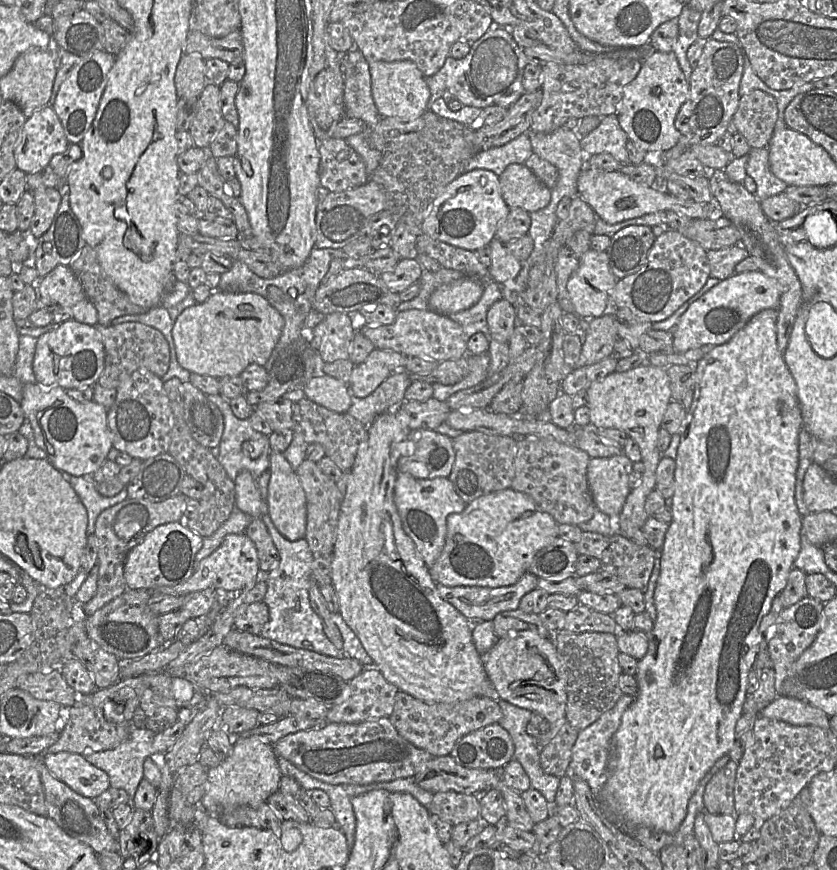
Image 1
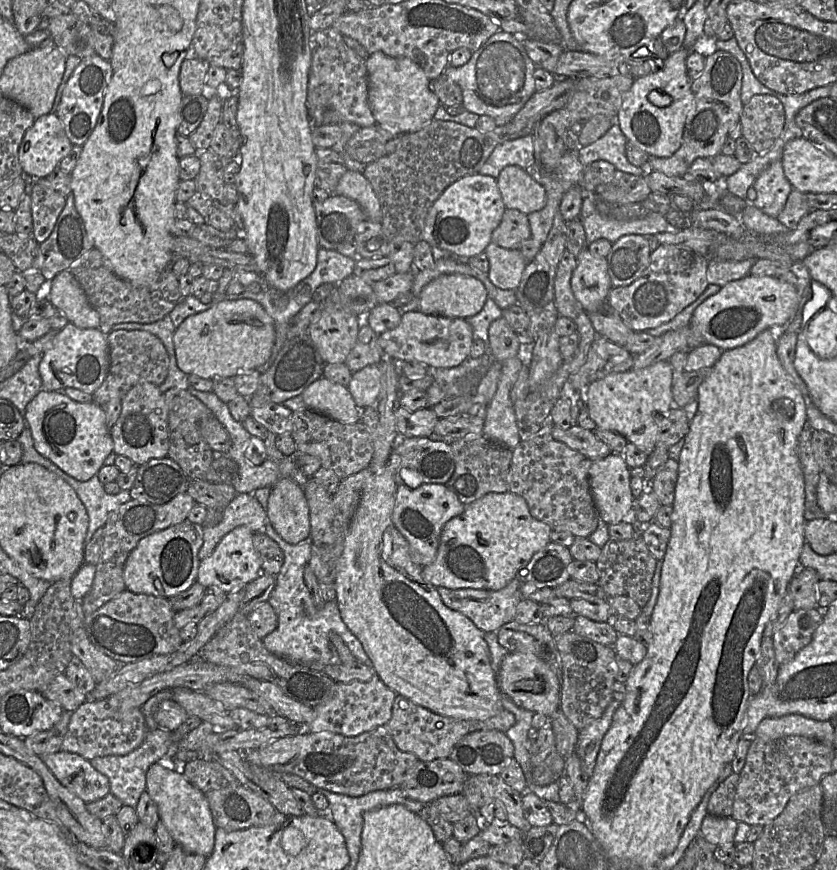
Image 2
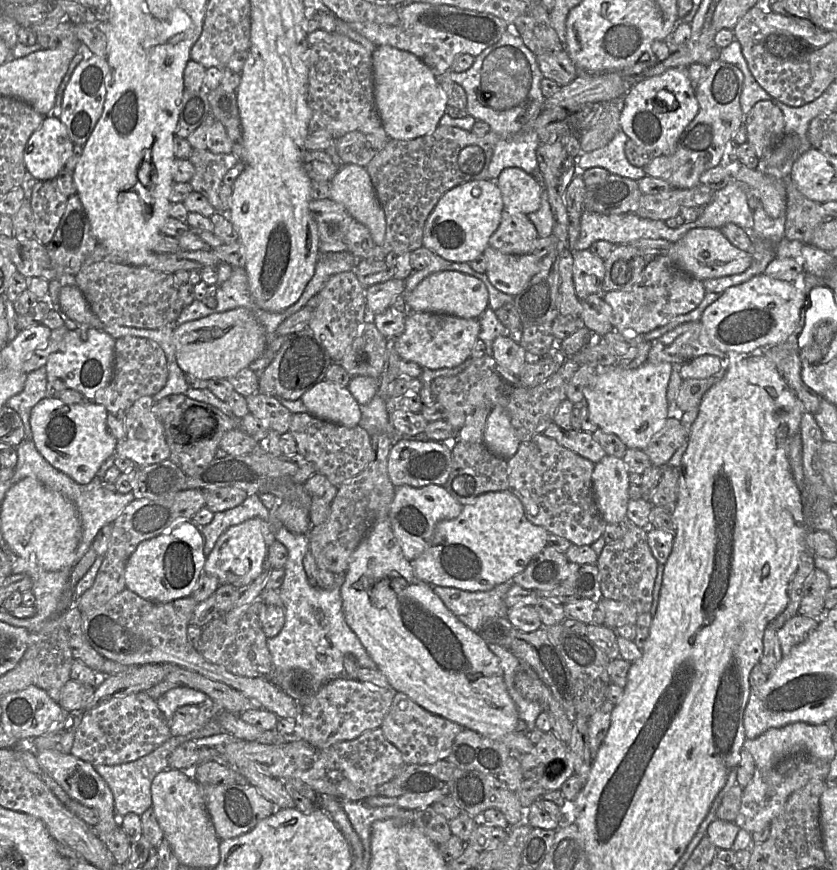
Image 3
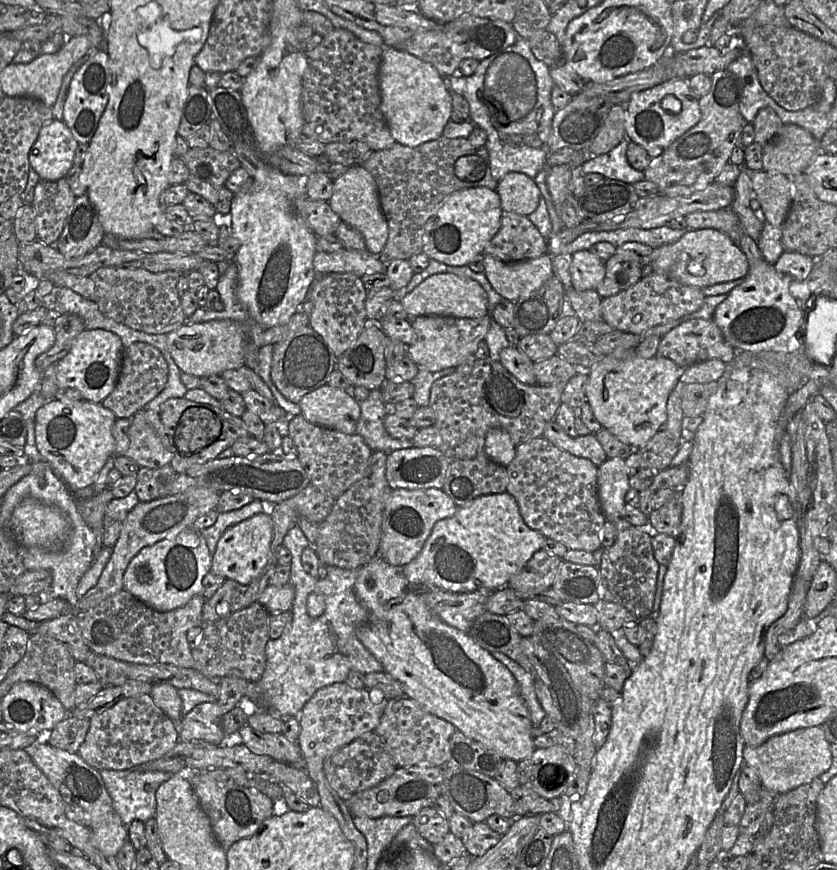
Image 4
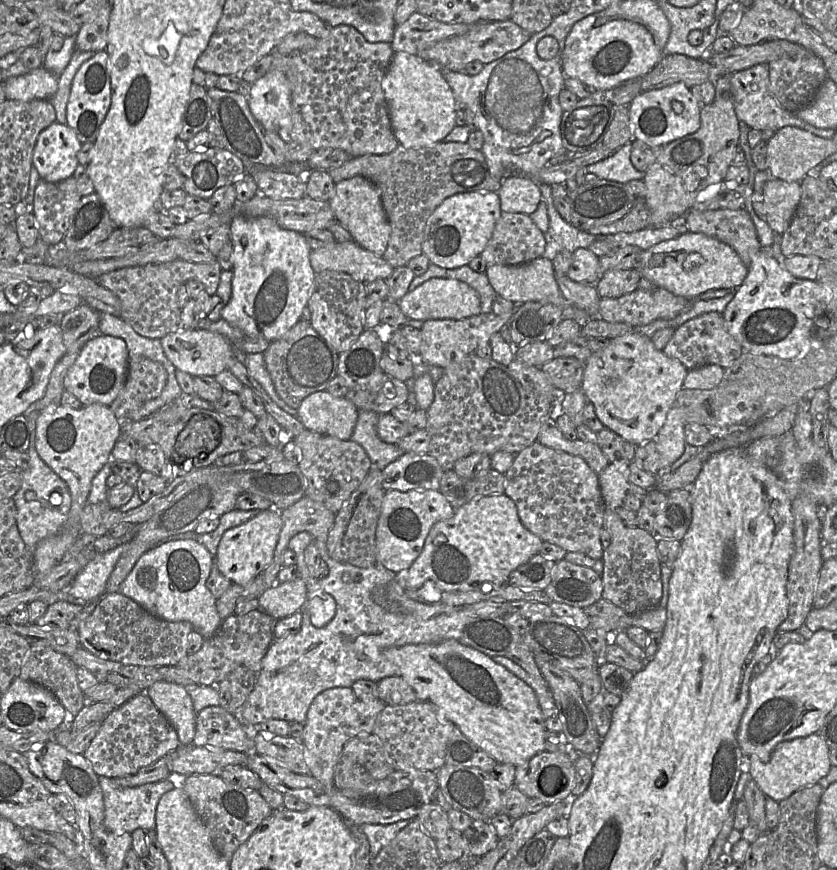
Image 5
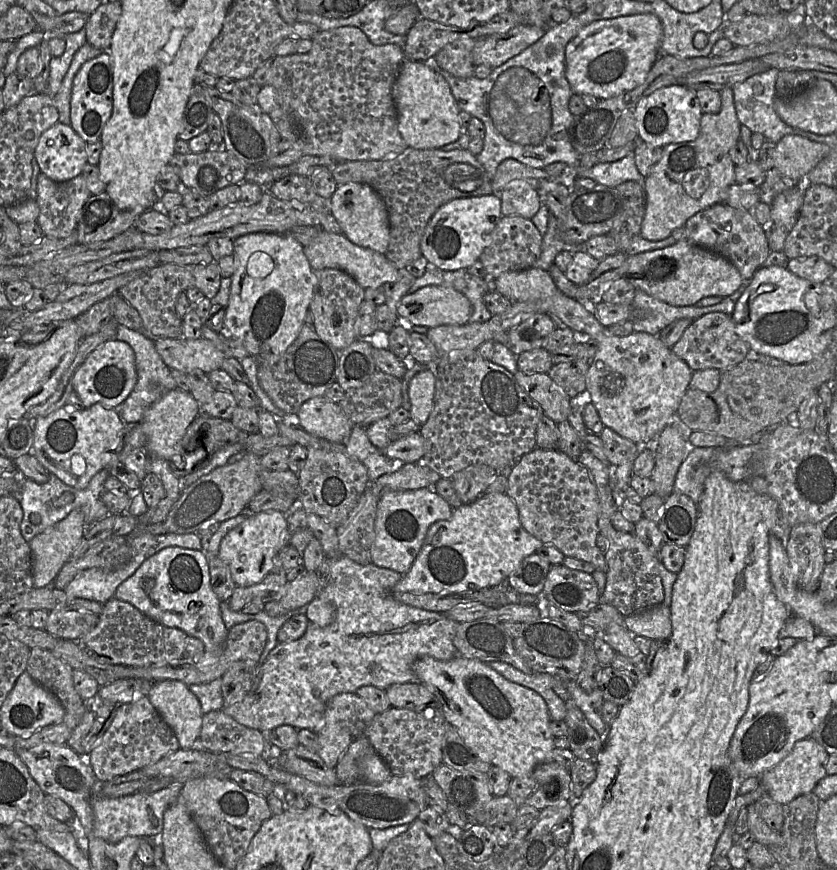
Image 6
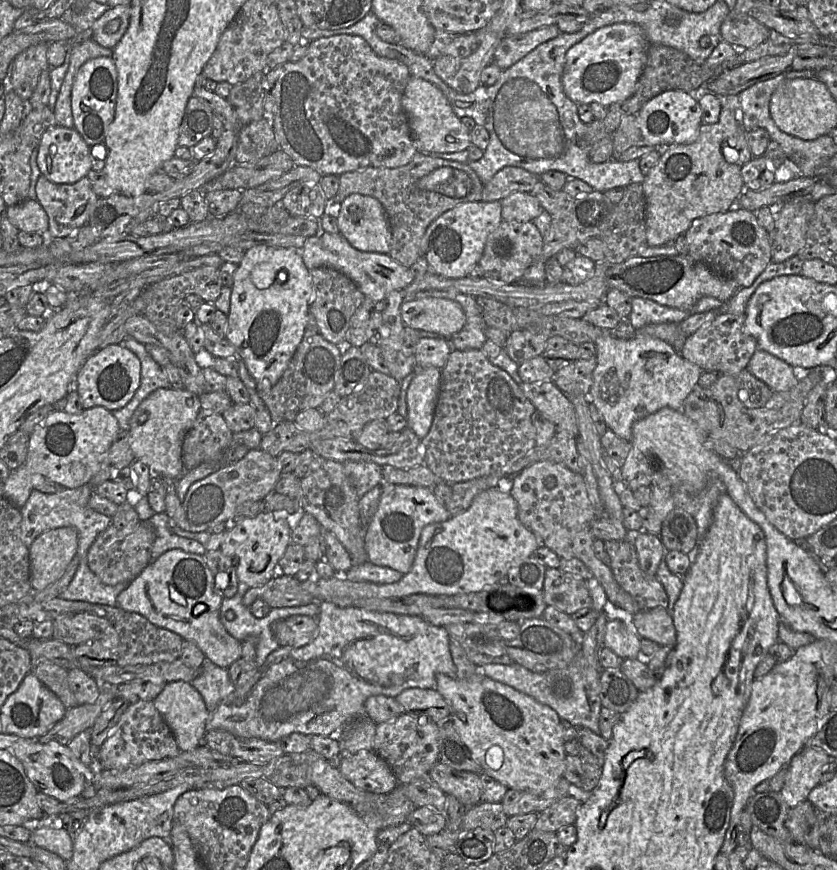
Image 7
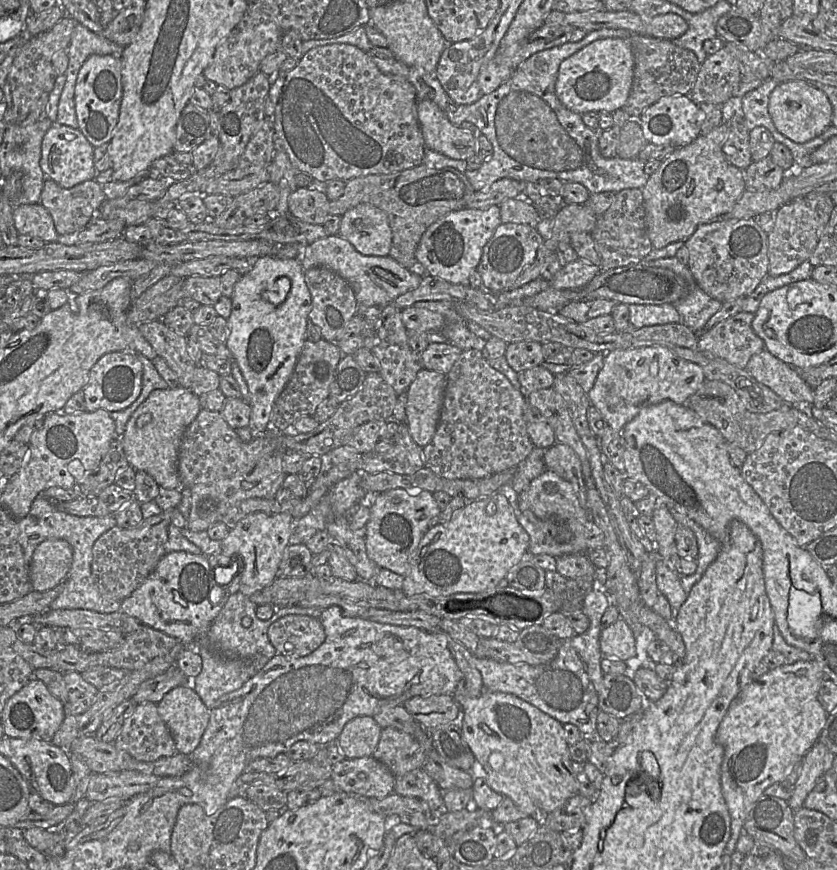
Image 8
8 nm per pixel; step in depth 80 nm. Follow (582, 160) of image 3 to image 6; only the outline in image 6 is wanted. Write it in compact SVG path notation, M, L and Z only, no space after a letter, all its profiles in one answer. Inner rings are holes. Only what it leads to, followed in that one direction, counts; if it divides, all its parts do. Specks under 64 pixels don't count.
M634 151L615 162L597 163L581 171L579 177L591 178L597 184L608 187L617 187L626 181L636 181L643 186L644 182L644 177L639 173L635 164Z

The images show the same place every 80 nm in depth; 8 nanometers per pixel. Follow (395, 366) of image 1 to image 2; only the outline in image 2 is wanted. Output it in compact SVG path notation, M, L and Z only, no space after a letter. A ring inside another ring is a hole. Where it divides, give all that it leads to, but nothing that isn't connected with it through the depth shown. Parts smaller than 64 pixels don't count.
M380 363L368 365L354 372L347 387L359 409L372 406L382 388Z

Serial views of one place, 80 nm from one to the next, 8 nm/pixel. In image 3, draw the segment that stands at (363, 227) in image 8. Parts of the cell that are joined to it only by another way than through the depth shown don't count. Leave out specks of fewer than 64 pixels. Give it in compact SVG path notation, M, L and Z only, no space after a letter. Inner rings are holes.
M355 164L340 166L330 182L329 198L343 205L354 220L362 223L369 229L374 243L382 246L386 231L385 213L378 200L369 173L364 167Z

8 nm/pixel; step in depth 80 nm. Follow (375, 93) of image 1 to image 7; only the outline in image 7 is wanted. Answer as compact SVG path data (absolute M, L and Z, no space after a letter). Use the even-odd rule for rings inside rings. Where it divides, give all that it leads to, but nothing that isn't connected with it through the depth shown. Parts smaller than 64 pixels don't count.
M410 76L401 103L418 151L428 154L454 153L467 150L471 146L470 130L461 123L445 95L435 85Z

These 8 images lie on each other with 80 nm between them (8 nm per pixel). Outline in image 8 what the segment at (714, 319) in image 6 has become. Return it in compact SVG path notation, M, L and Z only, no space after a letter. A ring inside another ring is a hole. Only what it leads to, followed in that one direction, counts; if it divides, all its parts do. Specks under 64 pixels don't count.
M739 312L707 331L696 333L699 350L744 369L754 354L766 350L763 340L752 329L754 316Z

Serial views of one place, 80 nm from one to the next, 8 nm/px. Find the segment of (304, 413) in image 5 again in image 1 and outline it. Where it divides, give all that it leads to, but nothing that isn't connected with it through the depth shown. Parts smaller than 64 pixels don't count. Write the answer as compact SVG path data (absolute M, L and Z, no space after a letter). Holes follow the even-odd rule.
M326 374L312 377L303 389L305 397L336 413L347 413L351 406L348 385Z

